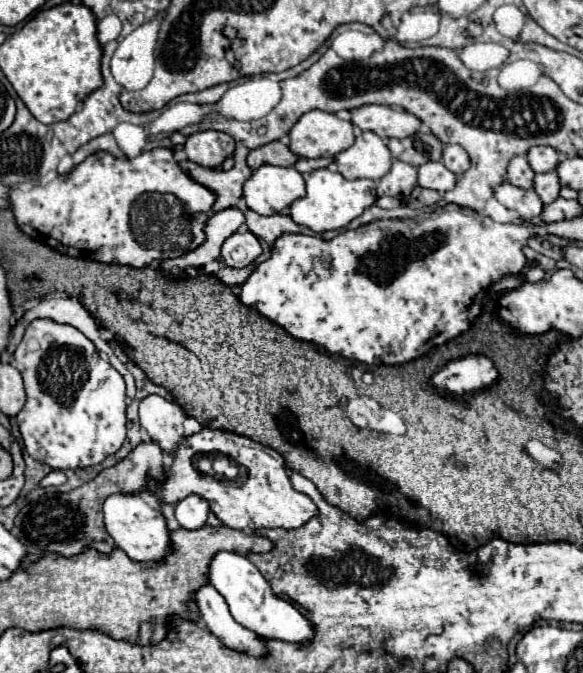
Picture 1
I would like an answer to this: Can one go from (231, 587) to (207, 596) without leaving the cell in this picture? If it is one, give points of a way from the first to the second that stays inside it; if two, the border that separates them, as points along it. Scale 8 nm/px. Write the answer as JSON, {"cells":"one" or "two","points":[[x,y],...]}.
{"cells":"two","points":[[209,583],[223,596],[225,602],[229,605],[233,618],[239,624],[242,624],[245,628],[252,630],[255,634],[266,640]]}

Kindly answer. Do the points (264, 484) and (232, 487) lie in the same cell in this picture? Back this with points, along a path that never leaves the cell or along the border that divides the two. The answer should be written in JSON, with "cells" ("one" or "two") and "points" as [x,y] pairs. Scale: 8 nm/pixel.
{"cells":"one","points":[[250,502]]}

